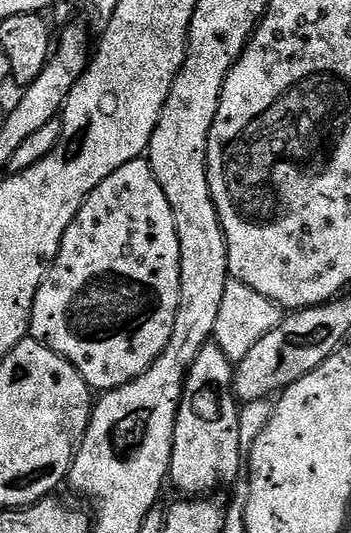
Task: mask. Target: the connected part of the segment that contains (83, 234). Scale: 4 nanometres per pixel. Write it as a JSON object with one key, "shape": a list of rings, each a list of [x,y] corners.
{"shape":[[[146,157],[138,158],[129,164],[121,164],[121,168],[117,168],[117,172],[113,172],[113,176],[105,179],[81,204],[73,224],[69,224],[69,228],[61,240],[61,248],[57,252],[55,261],[47,268],[41,288],[37,288],[37,296],[33,300],[31,309],[29,334],[41,344],[45,344],[45,348],[57,352],[57,356],[69,360],[69,364],[73,364],[73,368],[77,368],[77,372],[81,372],[81,376],[87,381],[92,391],[115,390],[144,374],[165,352],[165,348],[173,336],[173,328],[177,320],[180,288],[181,248],[177,240],[177,224],[173,220],[173,208],[169,208],[169,200],[165,200],[165,192],[161,192],[161,184],[157,184],[150,161]]]}

